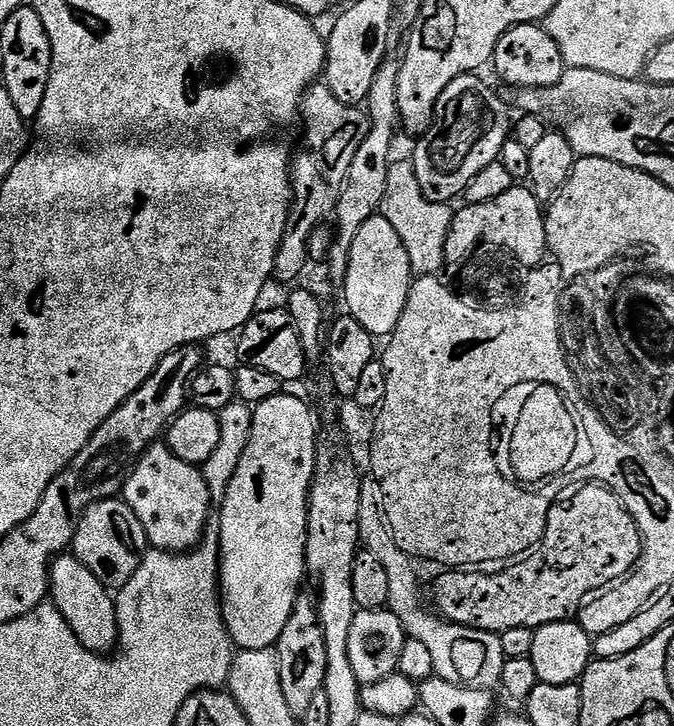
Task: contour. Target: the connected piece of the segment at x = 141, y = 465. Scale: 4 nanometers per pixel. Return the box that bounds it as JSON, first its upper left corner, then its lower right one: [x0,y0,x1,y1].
[122,442,214,552]

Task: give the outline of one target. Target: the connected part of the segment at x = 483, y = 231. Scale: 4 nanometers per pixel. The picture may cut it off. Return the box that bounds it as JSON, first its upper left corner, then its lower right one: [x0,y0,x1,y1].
[444,186,545,263]

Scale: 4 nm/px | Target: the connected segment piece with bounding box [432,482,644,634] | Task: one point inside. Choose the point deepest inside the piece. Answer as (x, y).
(592, 543)

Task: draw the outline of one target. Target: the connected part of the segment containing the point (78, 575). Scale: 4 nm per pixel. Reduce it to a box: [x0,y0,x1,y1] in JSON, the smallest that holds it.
[50,554,120,654]

